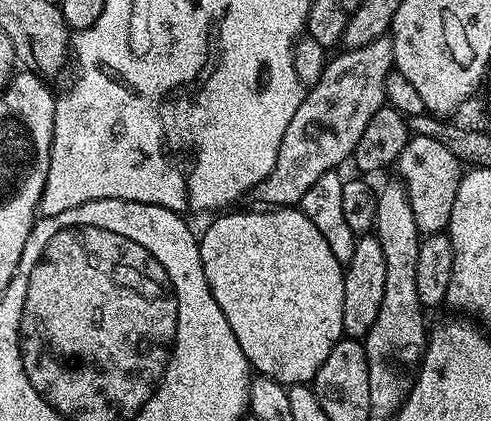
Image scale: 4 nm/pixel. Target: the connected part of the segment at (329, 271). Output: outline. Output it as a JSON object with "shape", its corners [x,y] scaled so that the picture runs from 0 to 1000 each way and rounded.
{"shape":[[[521,494],[491,508],[456,504],[405,558],[407,615],[444,732],[460,751],[507,872],[523,891],[572,907],[582,922],[637,905],[664,846],[703,800],[697,770],[701,632],[672,599],[656,551],[609,494]]]}

